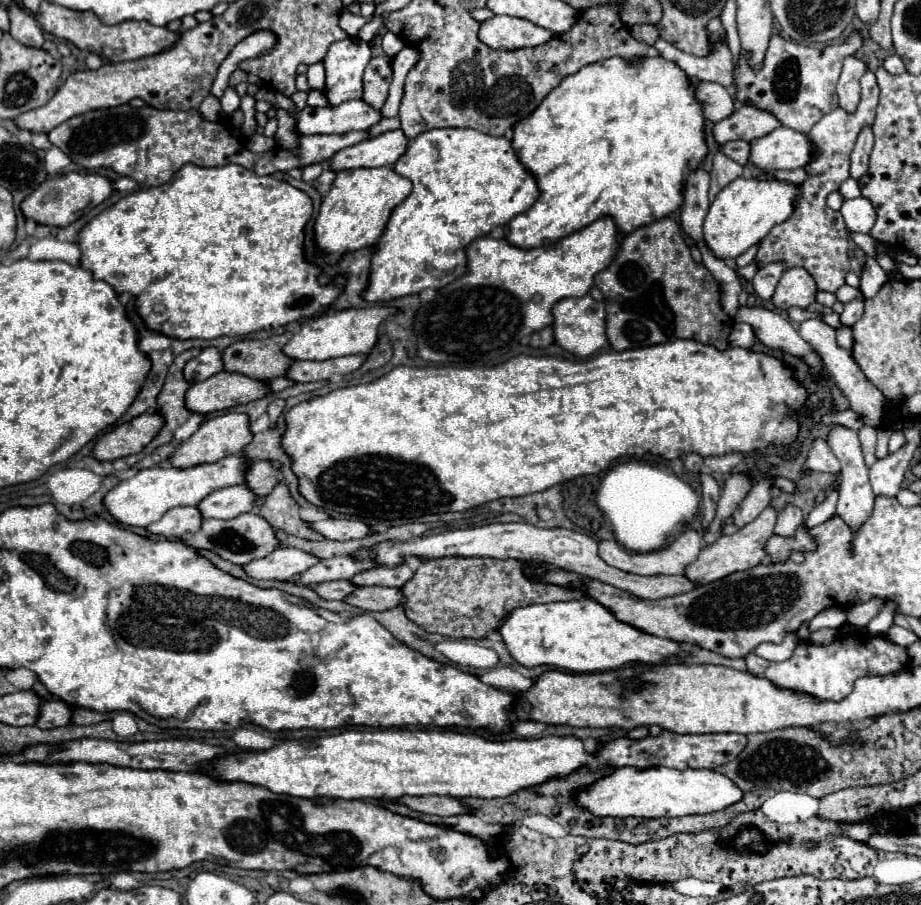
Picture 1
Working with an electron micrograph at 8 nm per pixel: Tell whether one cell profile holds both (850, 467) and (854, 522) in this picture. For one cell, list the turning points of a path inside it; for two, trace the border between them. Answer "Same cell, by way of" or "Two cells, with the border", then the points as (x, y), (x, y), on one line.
Same cell, by way of (852, 502)

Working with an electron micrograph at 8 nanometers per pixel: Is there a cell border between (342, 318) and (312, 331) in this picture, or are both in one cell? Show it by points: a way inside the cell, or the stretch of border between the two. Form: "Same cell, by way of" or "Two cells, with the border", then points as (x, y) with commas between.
Same cell, by way of (318, 336)

